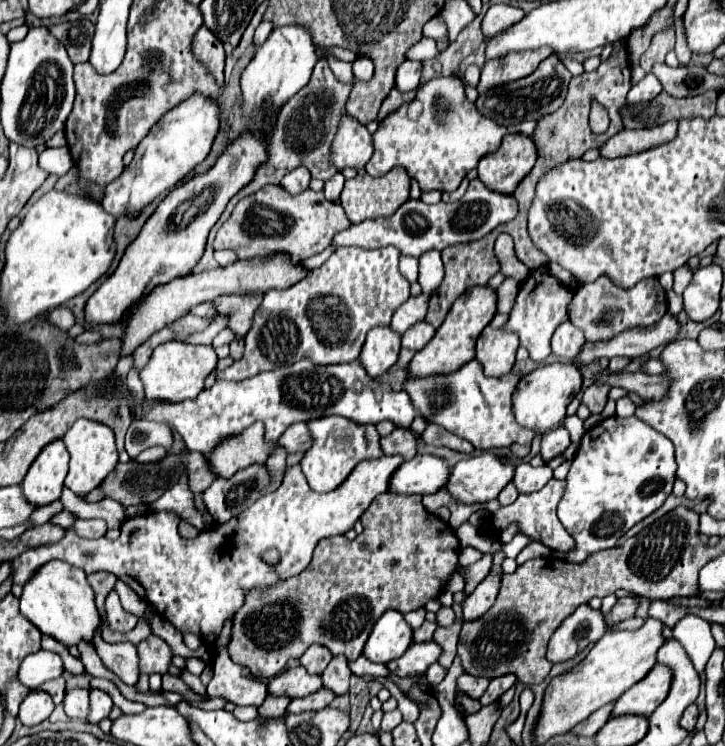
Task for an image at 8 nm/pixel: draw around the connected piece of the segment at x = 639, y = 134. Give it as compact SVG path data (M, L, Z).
M666 122L662 126L646 128L646 130L622 130L612 136L606 144L602 144L600 154L606 158L618 158L628 154L638 154L660 144L672 142L678 134L678 122Z

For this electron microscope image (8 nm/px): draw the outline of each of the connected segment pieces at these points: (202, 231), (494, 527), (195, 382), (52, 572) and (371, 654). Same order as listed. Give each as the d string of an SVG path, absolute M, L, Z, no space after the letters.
M244 132L234 144L218 158L214 168L204 174L196 174L182 186L176 186L152 212L142 226L136 240L126 248L118 268L102 282L102 286L88 298L84 306L84 318L88 324L112 324L120 322L128 308L136 304L150 288L168 282L170 278L186 276L200 260L210 228L224 212L228 200L250 182L254 168L266 160L266 142L258 136Z
M552 478L542 490L532 492L532 494L520 494L514 504L504 506L504 508L500 508L498 512L492 514L492 520L486 524L486 530L500 534L510 522L518 522L518 524L520 524L520 532L532 536L532 540L542 542L544 546L548 546L548 548L552 548L552 550L570 552L570 548L576 548L576 542L574 542L574 538L568 534L568 530L562 526L562 522L558 520L558 514L556 514L556 506L558 506L564 490L566 490L566 480L556 480L556 478Z
M170 340L154 348L148 364L140 370L140 380L144 384L144 394L150 400L166 400L166 402L182 402L198 396L204 386L204 378L216 366L216 352L212 346L188 344L180 340Z
M50 560L42 564L24 584L20 596L20 612L26 616L42 634L54 636L62 644L78 644L80 638L92 640L94 630L100 622L96 616L94 592L86 582L86 574L60 560Z
M386 610L374 624L374 630L364 646L364 656L372 662L392 662L400 658L412 644L412 628L396 610Z

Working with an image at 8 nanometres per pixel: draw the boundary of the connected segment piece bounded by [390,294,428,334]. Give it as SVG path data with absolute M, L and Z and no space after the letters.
M426 294L410 296L410 300L406 300L406 304L402 304L402 308L398 308L398 312L394 312L394 320L392 320L390 328L396 334L406 332L408 328L412 328L414 324L424 320L426 306L428 306L428 296Z

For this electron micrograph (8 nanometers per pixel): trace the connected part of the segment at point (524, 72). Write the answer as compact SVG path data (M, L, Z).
M540 48L530 52L510 52L510 56L502 60L488 60L482 68L480 82L476 86L478 94L532 74L538 68L540 60L550 54L550 48Z

